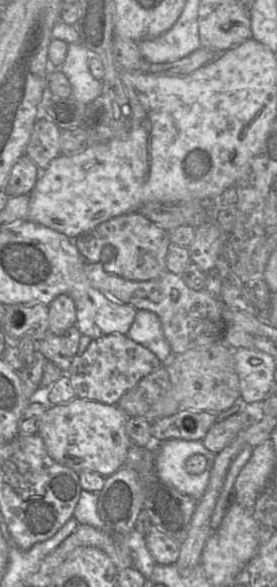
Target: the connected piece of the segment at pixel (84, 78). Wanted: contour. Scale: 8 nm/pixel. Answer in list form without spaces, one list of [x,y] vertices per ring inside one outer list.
[[[80,42],[71,43],[66,59],[59,67],[70,82],[70,97],[83,104],[89,104],[102,92],[102,82],[95,79],[89,69],[89,60],[95,55]]]

